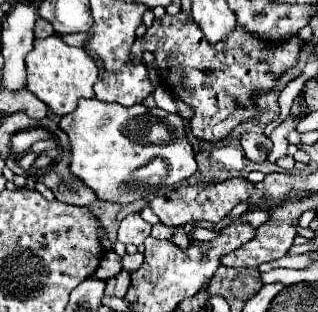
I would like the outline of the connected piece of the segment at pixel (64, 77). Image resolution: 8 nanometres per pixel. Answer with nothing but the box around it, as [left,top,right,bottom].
[26,36,98,116]

